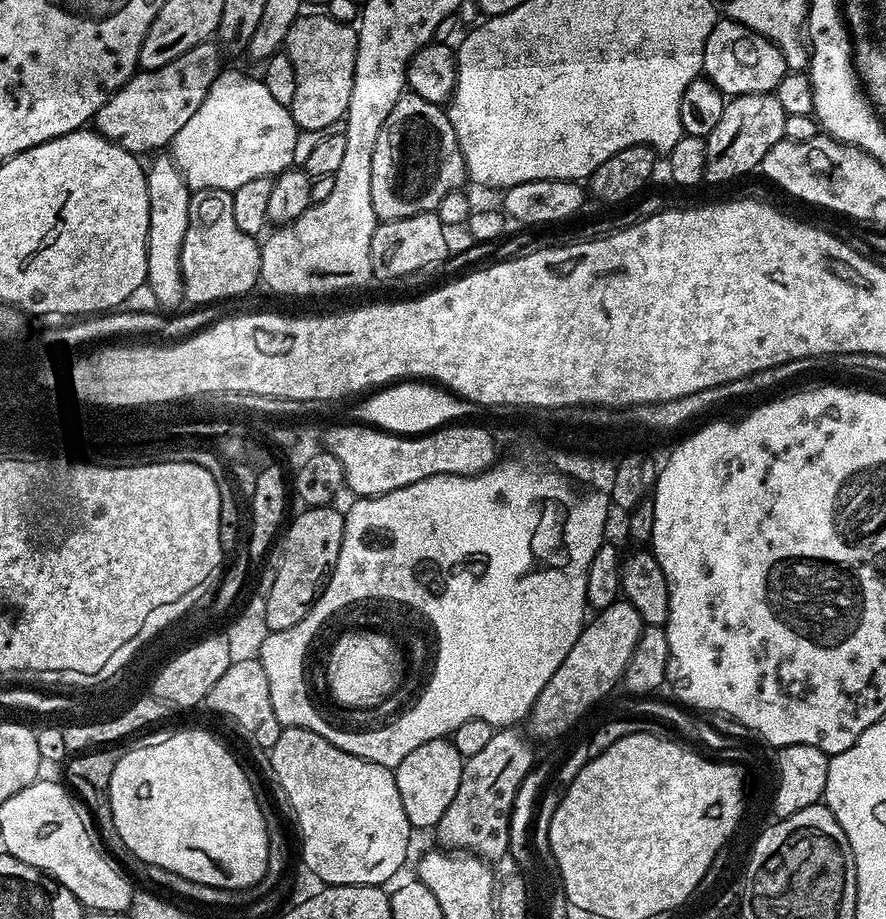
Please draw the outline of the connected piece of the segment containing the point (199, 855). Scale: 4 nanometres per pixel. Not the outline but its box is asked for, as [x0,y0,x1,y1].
[110,728,268,888]

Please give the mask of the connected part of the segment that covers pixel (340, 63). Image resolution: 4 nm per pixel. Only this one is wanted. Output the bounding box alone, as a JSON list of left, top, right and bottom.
[286,14,356,134]

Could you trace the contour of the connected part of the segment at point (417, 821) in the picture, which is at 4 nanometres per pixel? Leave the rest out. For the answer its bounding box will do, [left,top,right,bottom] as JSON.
[395,738,465,829]

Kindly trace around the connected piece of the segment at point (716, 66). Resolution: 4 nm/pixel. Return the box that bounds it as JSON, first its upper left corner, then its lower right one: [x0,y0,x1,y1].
[703,18,789,98]

